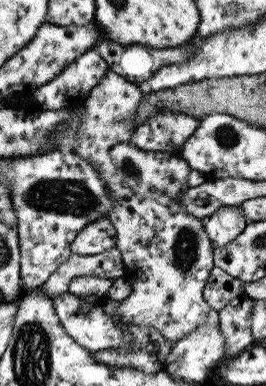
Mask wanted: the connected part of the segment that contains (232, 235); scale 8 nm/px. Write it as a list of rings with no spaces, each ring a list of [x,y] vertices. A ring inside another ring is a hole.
[[[225,205],[212,212],[203,223],[214,247],[224,247],[243,232],[248,220],[240,206]]]

